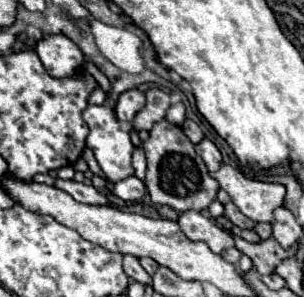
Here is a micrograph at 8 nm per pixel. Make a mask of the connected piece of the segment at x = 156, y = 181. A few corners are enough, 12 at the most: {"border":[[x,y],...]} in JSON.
{"border":[[180,126],[144,142],[154,204],[204,210],[218,182]]}

